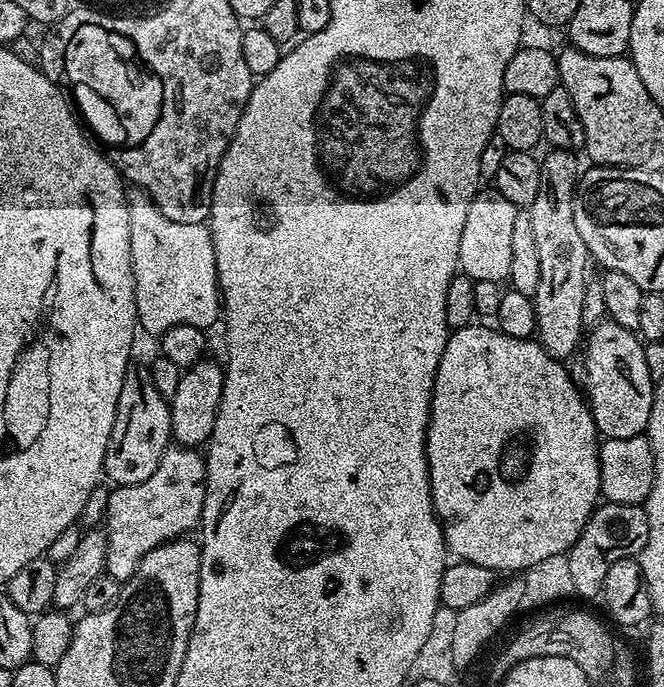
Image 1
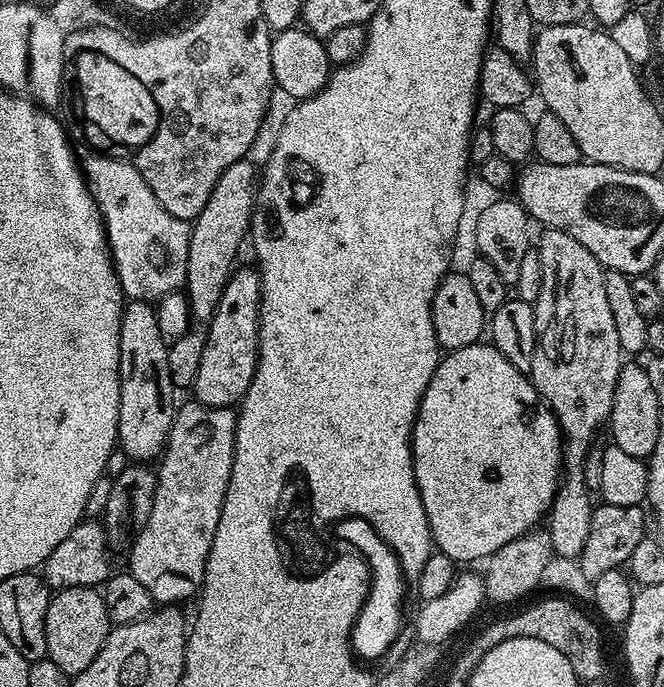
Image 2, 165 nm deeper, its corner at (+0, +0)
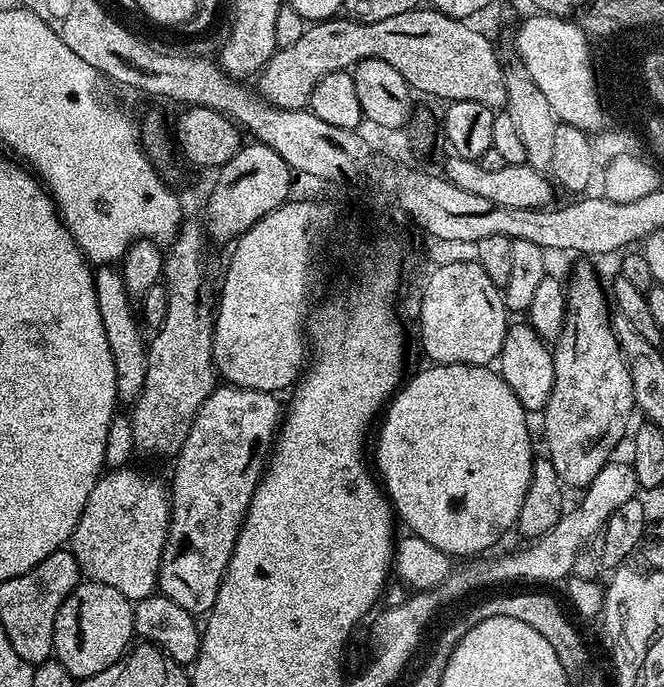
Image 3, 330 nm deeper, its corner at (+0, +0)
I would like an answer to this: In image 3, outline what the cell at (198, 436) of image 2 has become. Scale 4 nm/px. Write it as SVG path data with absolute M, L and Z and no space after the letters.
M216 387L210 398L202 402L194 426L190 426L190 434L186 434L186 442L179 456L175 457L172 484L170 480L172 512L168 516L168 537L162 550L158 592L170 598L170 602L178 602L178 606L187 612L207 614L214 606L214 598L218 598L220 583L234 554L246 510L254 498L254 490L260 485L260 477L266 471L266 461L280 430L282 404L276 400L279 399L273 393L262 390Z

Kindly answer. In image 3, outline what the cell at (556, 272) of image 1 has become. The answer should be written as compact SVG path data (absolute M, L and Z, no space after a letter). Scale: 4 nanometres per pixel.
M580 264L566 280L565 300L564 329L552 348L554 384L542 413L544 444L548 447L546 459L558 470L560 483L583 490L613 459L612 451L620 439L629 435L628 419L637 407L634 382L630 382L630 370L620 353L616 328L608 325L610 300L605 285L603 288L599 278Z

